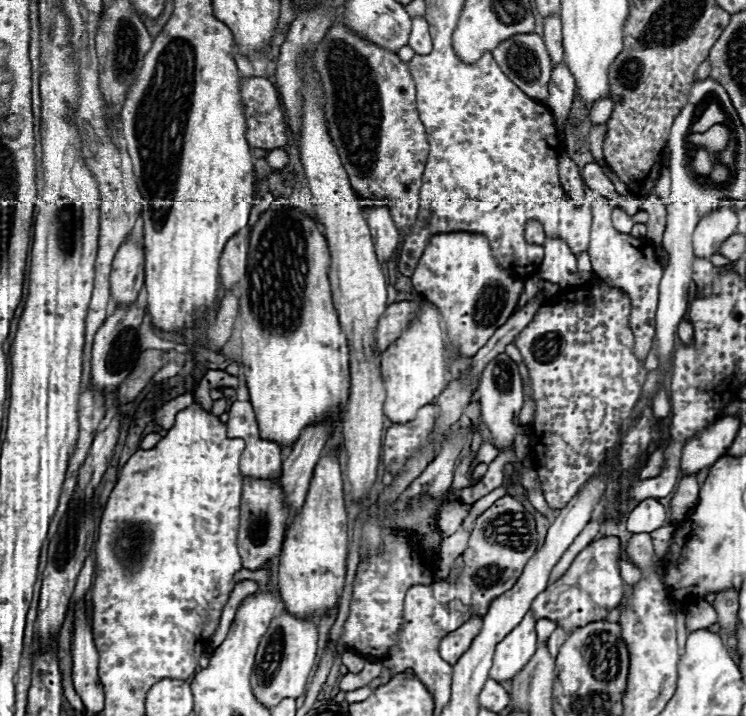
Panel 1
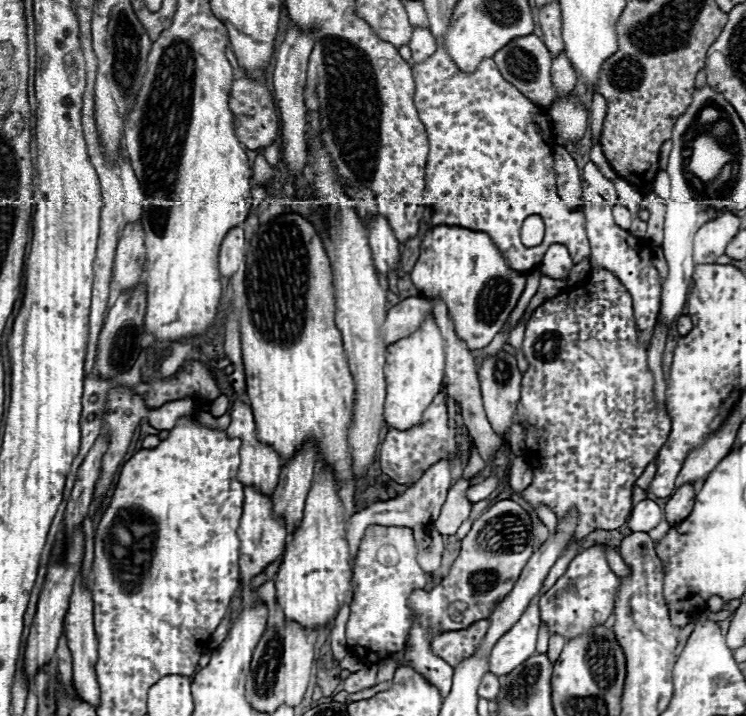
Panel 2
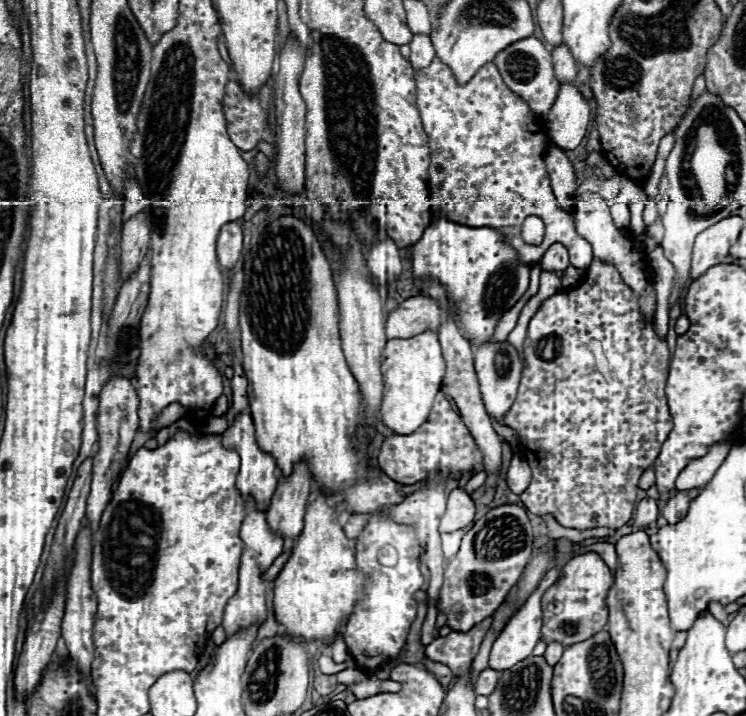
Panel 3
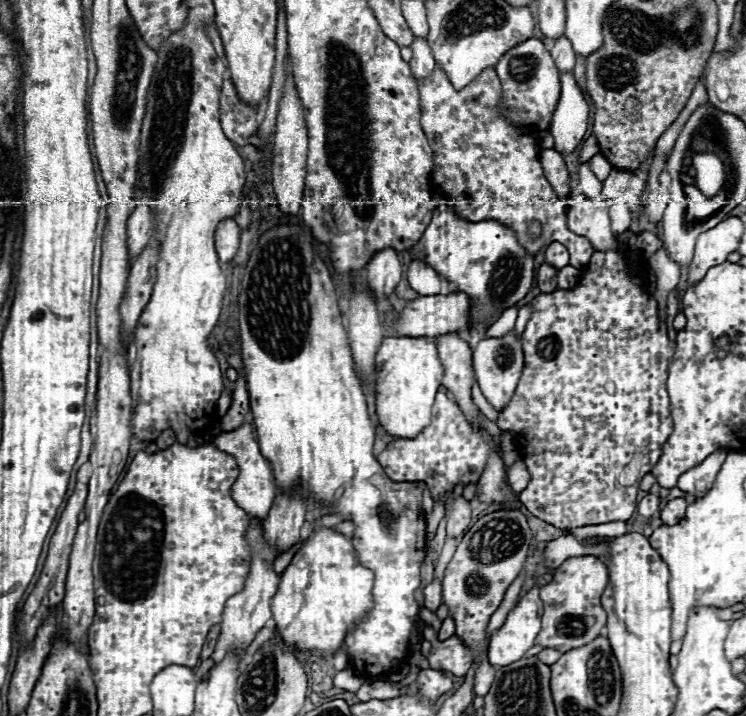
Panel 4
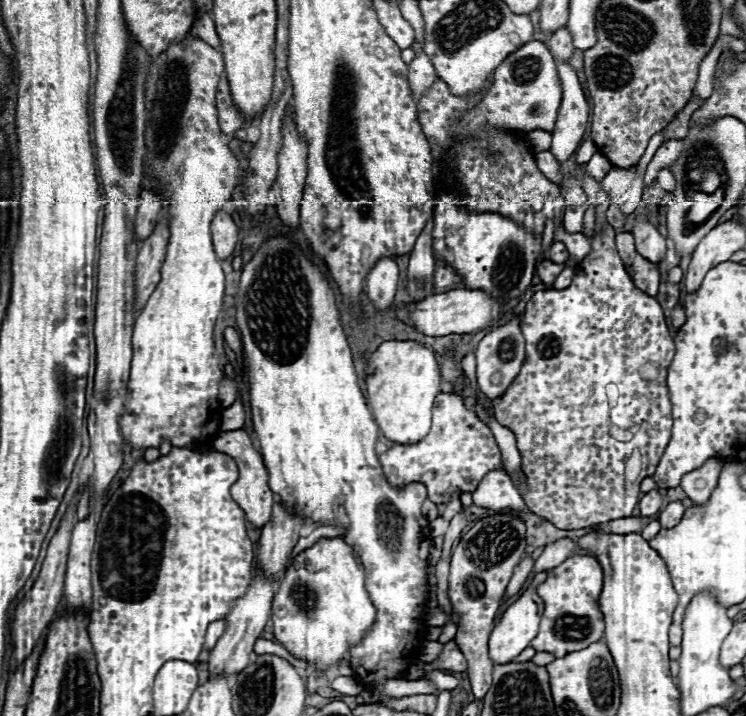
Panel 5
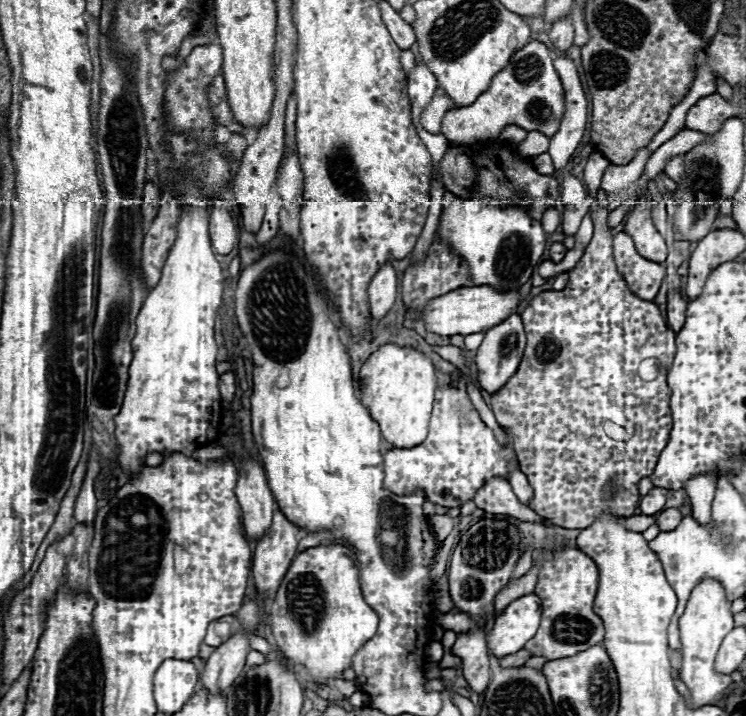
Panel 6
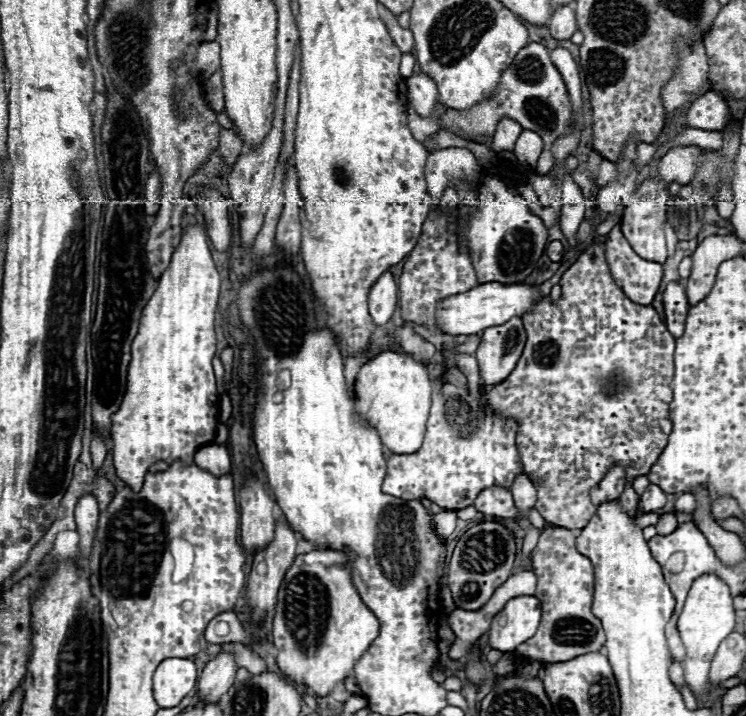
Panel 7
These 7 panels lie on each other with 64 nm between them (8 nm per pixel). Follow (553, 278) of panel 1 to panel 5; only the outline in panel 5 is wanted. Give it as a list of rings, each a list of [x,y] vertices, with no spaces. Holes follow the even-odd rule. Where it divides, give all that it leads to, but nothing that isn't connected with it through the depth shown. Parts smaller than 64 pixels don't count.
[[[554,242],[548,250],[548,260],[552,260],[554,264],[564,264],[568,260],[568,252],[566,246],[562,242]]]

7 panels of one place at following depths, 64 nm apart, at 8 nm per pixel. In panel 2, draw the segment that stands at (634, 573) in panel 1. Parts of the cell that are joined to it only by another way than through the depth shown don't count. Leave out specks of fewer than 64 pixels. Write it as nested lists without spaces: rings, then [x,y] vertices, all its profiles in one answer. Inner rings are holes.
[[[608,548],[608,564],[610,568],[620,576],[620,578],[628,578],[630,576],[630,568],[626,566],[626,562],[622,560],[622,556],[618,554],[618,550]]]

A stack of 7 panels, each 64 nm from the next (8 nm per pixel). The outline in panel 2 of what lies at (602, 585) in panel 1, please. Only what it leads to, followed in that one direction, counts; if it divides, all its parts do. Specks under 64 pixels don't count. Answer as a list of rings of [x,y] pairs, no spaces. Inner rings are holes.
[[[594,544],[582,550],[568,566],[566,574],[540,596],[540,618],[548,624],[552,634],[562,634],[566,640],[584,634],[590,626],[604,624],[614,610],[620,578],[612,572],[606,558],[606,544]]]

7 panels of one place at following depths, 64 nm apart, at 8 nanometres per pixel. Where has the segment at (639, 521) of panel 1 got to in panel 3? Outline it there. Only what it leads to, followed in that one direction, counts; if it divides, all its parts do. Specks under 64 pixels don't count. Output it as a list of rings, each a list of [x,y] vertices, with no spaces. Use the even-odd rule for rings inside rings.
[[[644,498],[636,504],[634,508],[634,516],[632,516],[632,528],[638,530],[638,528],[648,528],[648,526],[654,526],[656,520],[658,520],[660,512],[658,512],[658,506],[656,506],[656,500],[652,498]]]

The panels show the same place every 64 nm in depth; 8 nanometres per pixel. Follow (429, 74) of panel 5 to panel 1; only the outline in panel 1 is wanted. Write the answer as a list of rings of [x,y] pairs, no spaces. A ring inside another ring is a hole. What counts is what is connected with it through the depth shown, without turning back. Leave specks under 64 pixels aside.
[[[420,16],[412,18],[412,34],[410,34],[408,46],[416,54],[430,54],[430,50],[432,50],[432,38],[430,38],[430,32],[428,32],[428,24]]]

